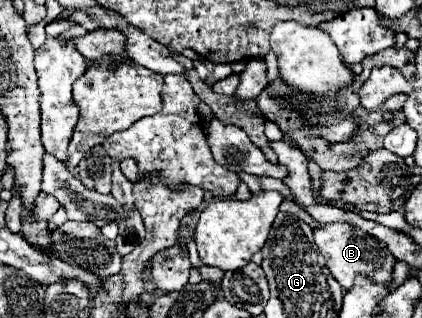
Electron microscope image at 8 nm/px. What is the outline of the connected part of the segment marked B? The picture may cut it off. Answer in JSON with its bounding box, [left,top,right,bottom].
[313,222,395,290]

